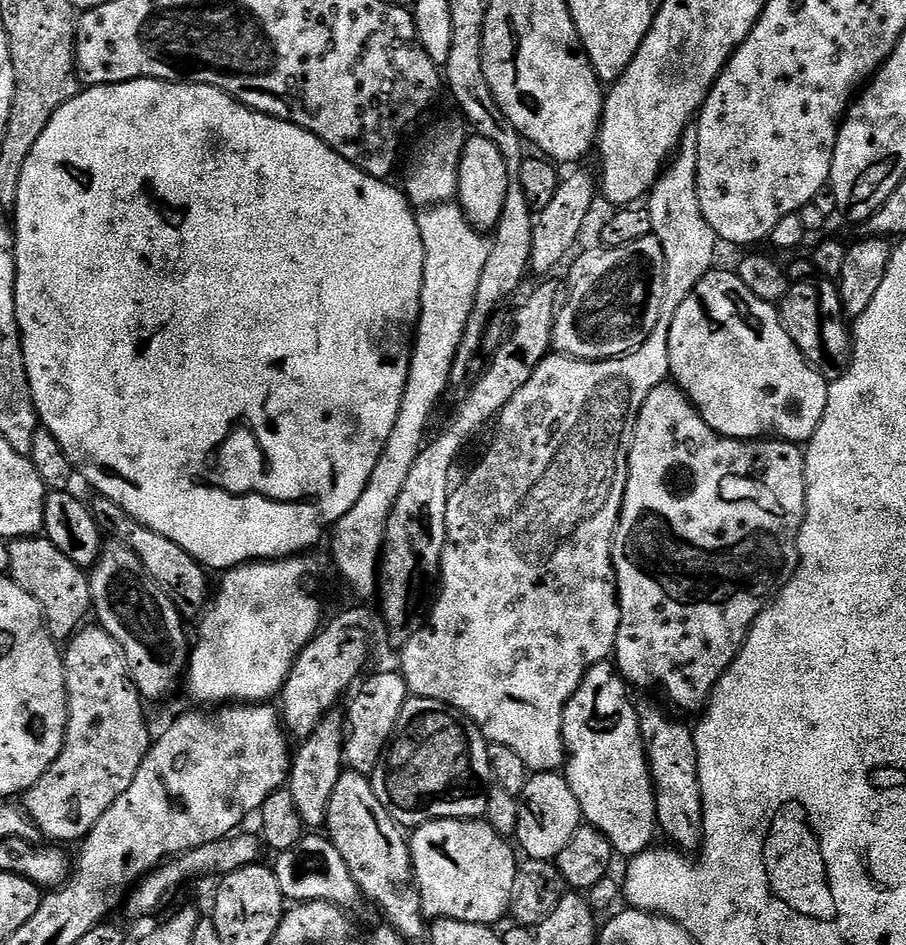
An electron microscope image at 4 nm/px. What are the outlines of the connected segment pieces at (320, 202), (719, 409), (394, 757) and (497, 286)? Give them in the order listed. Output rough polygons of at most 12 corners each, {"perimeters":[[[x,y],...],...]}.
{"perimeters":[[[205,84],[14,205],[39,423],[205,569],[394,430],[408,197]],[[707,272],[668,370],[726,440],[803,445],[829,381],[776,304]],[[410,698],[370,777],[397,824],[486,817],[476,725]],[[509,179],[450,373],[467,374],[488,319],[529,271],[534,209]]]}

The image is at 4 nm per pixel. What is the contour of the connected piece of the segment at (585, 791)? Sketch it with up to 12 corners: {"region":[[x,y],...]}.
{"region":[[611,663],[564,708],[562,769],[617,857],[653,847],[637,705]]}

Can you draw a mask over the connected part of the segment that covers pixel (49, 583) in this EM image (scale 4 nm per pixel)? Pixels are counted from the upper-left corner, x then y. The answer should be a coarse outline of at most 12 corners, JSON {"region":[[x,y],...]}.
{"region":[[47,538],[11,541],[7,575],[57,642],[93,611],[89,573]]}

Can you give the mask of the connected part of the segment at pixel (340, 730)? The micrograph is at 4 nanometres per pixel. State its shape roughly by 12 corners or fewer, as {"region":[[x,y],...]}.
{"region":[[333,710],[295,749],[286,791],[305,829],[325,827],[346,771]]}

